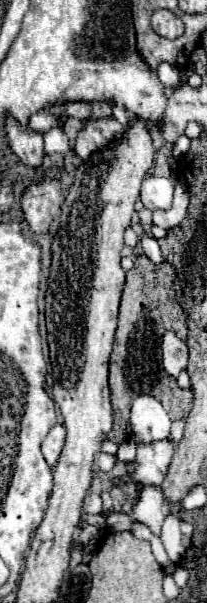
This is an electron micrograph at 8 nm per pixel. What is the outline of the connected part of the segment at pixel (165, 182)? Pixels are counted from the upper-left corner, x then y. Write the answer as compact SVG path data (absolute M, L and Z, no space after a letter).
M145 176L141 184L141 202L149 210L167 210L173 198L173 180L161 176Z

